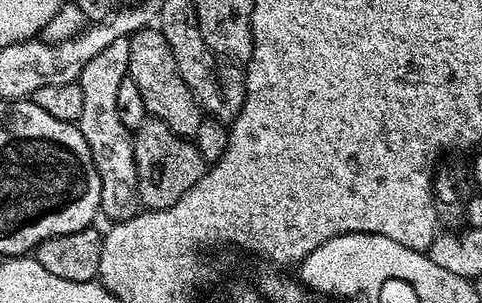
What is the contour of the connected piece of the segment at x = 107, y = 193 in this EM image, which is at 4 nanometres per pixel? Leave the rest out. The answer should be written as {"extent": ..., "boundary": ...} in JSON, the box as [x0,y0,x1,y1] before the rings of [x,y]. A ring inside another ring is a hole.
{"extent":[76,37,139,222],"boundary":[[[125,37],[108,43],[84,67],[78,86],[84,91],[84,111],[76,122],[92,151],[96,171],[100,175],[101,216],[111,217],[111,222],[126,221],[139,212],[137,161],[134,158],[132,131],[120,119],[118,92],[120,83],[127,77],[130,67],[130,43]]]}

